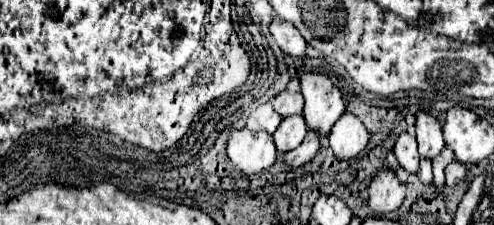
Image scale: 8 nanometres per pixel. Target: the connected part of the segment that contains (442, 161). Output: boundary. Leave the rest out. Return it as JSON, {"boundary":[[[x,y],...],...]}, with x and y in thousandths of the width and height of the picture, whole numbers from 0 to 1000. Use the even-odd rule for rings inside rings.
{"boundary":[[[899,658],[879,711],[874,711],[874,747],[879,747],[879,827],[895,836],[903,818],[899,800],[899,747],[919,711],[919,684],[911,658]]]}

